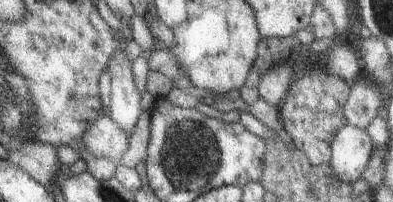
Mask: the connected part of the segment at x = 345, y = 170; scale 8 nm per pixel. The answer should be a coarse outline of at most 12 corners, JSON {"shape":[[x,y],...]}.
{"shape":[[343,125],[329,143],[327,176],[351,185],[373,149]]}

